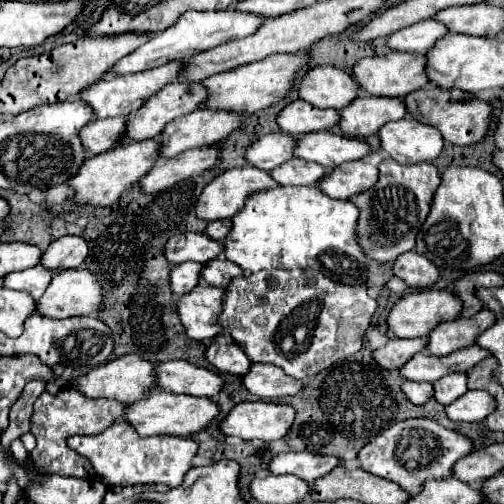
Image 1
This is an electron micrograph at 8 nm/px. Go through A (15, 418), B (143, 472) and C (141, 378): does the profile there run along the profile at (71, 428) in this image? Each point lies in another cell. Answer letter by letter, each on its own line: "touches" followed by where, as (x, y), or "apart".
A: touches (32, 409)
B: touches (87, 435)
C: touches (96, 398)

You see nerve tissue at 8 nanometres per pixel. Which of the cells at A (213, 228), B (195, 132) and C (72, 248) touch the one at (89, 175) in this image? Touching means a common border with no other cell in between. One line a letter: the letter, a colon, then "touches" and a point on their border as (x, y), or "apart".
A: apart
B: touches (158, 147)
C: apart

